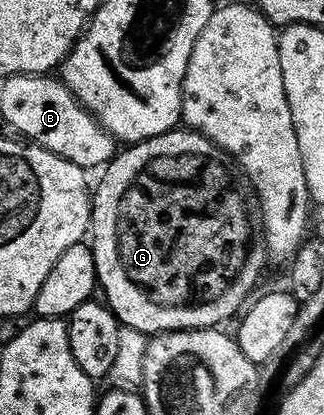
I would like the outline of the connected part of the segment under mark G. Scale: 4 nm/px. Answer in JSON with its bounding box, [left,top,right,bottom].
[91,127,267,335]

